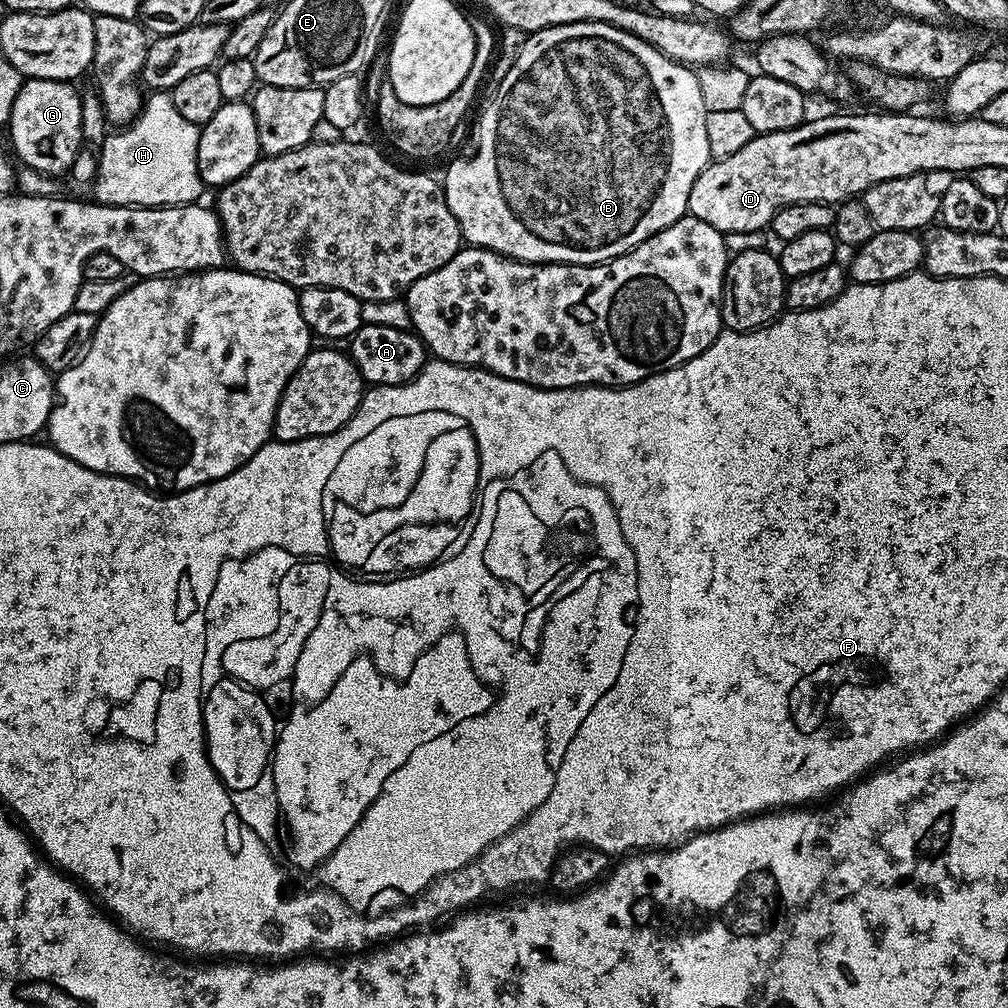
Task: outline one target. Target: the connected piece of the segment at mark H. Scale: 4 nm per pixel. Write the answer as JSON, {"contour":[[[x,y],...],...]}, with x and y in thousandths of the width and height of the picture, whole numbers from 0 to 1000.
{"contour":[[[155,89],[142,100],[138,115],[126,125],[112,130],[98,148],[98,167],[89,187],[94,201],[116,202],[122,206],[162,206],[172,202],[189,202],[197,199],[200,180],[196,169],[196,137],[198,127],[185,121],[177,109],[173,109],[170,94],[163,89]]]}

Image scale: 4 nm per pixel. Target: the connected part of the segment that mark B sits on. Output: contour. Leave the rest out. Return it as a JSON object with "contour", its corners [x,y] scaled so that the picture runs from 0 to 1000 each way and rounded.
{"contour":[[[577,22],[576,24],[559,24],[549,28],[539,28],[533,32],[519,37],[520,45],[516,48],[516,53],[512,56],[512,61],[504,67],[504,72],[496,79],[496,84],[492,87],[492,92],[488,95],[488,100],[480,107],[480,112],[476,115],[476,144],[472,147],[472,152],[465,159],[452,159],[444,167],[444,172],[438,175],[438,186],[440,195],[450,212],[450,216],[456,225],[457,235],[469,246],[484,246],[488,250],[493,250],[495,254],[505,254],[507,258],[520,258],[523,262],[598,262],[601,258],[608,258],[611,254],[616,254],[618,250],[624,250],[626,246],[631,246],[641,236],[645,236],[658,226],[664,226],[670,218],[675,218],[683,210],[683,193],[692,177],[692,173],[702,166],[704,156],[702,153],[702,142],[700,141],[700,117],[701,109],[696,101],[696,89],[692,85],[692,74],[684,64],[674,63],[663,56],[658,56],[649,46],[637,42],[637,38],[629,38],[629,34],[621,34],[621,30],[613,30],[604,24],[590,24],[589,22]]]}

